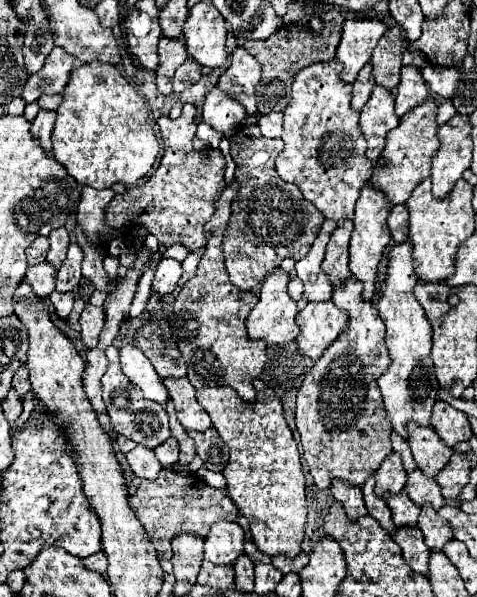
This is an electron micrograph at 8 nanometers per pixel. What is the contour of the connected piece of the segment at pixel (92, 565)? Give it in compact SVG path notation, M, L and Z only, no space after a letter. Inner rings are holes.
M98 551L96 555L84 557L82 561L84 561L84 565L86 565L88 569L92 569L92 571L98 571L98 573L104 573L104 571L106 571L106 561L108 561L108 557L104 555L104 551Z

